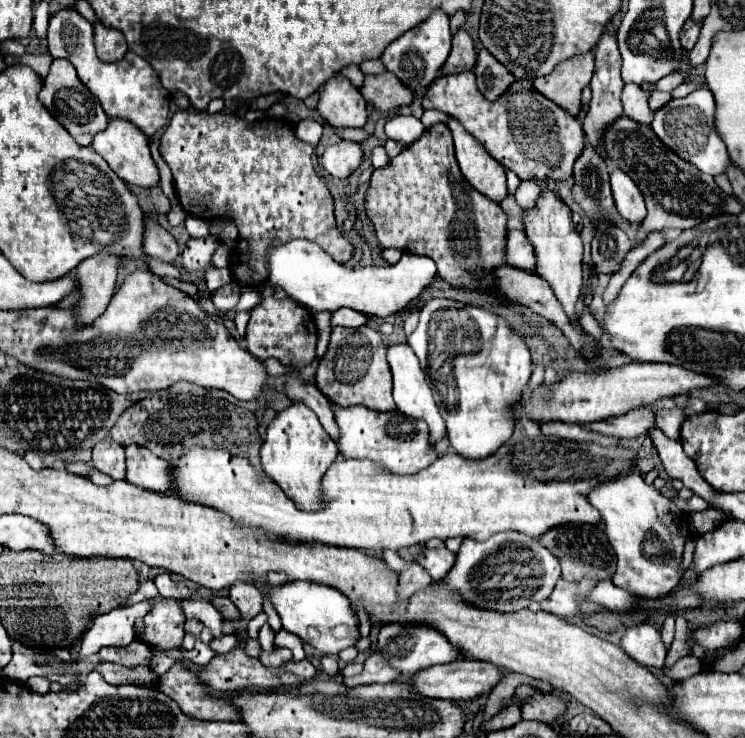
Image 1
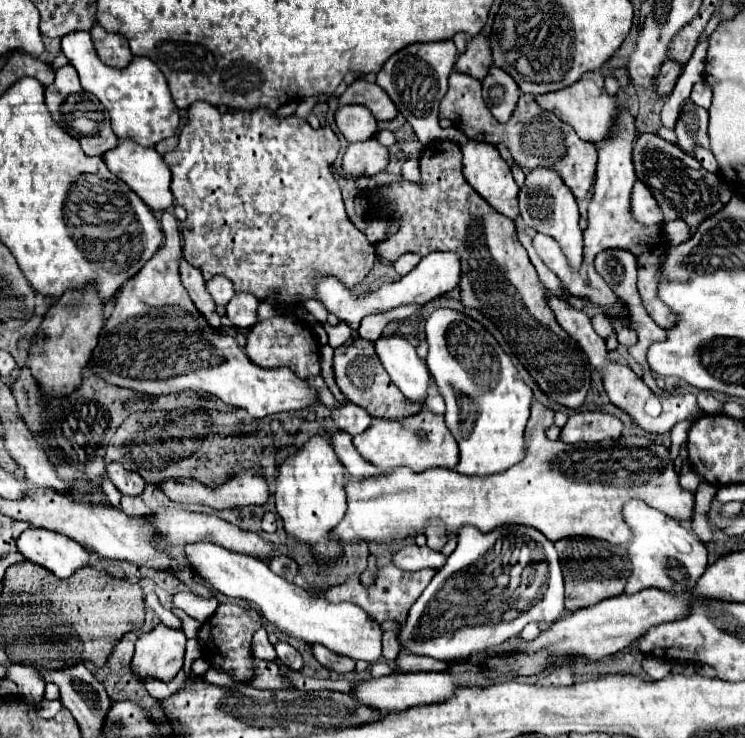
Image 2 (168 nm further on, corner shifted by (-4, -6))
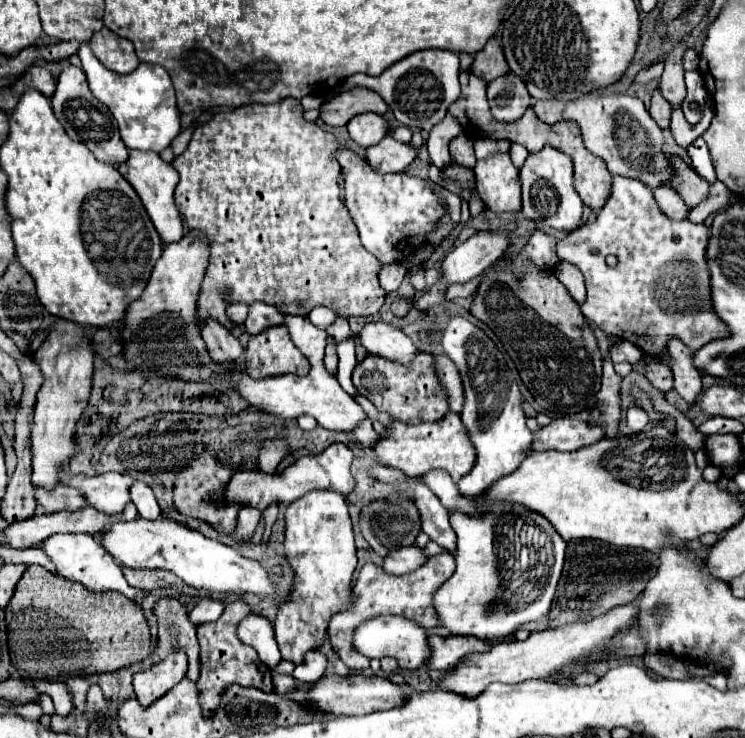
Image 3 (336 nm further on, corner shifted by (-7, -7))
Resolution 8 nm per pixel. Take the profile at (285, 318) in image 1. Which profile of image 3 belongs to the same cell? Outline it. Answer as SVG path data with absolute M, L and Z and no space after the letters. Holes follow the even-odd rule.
M285 326L269 328L257 336L251 336L245 354L245 372L259 380L281 374L307 374L309 360L291 342Z

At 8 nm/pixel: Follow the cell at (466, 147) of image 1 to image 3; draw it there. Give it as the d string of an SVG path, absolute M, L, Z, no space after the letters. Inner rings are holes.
M493 154L477 160L477 194L493 212L521 212L521 182L519 170L513 166L509 154Z

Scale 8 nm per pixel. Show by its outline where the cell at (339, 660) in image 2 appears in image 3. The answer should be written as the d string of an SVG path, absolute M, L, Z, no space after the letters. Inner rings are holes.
M447 552L433 556L425 566L421 566L419 570L413 570L405 576L393 576L393 574L385 574L379 566L375 564L365 564L359 572L359 578L355 582L353 594L355 594L355 604L341 612L335 614L329 622L329 642L335 650L335 654L351 668L351 670L365 670L369 668L369 658L359 654L353 646L353 632L359 624L363 624L369 618L377 618L383 614L397 614L397 616L411 616L415 622L419 622L423 628L437 628L439 620L435 614L435 606L433 606L433 594L443 586L445 580L451 578L455 570L455 558Z

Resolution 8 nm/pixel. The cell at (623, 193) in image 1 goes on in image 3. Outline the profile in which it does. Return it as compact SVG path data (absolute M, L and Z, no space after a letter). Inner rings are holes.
M663 186L663 188L657 188L653 190L655 196L657 196L657 204L661 206L661 210L665 210L665 214L669 218L675 218L675 220L685 220L691 212L691 208L683 202L681 194L669 186Z

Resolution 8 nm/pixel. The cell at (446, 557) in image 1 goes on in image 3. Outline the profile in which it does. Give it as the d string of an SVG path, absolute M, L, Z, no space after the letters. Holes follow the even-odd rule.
M409 546L409 548L401 548L401 550L393 550L393 554L387 554L383 558L381 568L387 574L409 574L413 570L417 570L419 566L425 564L425 556L423 550L417 546Z

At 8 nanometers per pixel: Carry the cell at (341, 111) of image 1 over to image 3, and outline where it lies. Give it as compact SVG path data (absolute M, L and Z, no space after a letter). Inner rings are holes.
M359 114L347 124L349 136L363 148L379 144L389 134L389 124L379 114Z

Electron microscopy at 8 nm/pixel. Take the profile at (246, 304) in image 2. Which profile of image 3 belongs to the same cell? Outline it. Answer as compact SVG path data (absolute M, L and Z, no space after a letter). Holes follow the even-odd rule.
M255 302L253 306L249 306L249 316L245 320L245 328L247 328L249 334L255 336L255 334L261 334L267 328L281 326L283 320L285 320L285 316L275 306Z

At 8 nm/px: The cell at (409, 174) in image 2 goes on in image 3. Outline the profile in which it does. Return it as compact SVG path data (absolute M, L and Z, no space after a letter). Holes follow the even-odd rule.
M432 184L432 189L437 190L438 195L443 199L445 205L450 211L450 217L455 224L461 220L461 204L462 200L460 197L448 190Z

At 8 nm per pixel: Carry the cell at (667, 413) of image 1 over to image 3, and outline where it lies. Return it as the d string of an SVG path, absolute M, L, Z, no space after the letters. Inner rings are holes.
M677 338L669 342L667 350L671 356L671 372L675 380L675 390L685 402L693 404L695 398L701 394L701 378L703 378L703 374L697 372L697 368L693 366L693 352Z

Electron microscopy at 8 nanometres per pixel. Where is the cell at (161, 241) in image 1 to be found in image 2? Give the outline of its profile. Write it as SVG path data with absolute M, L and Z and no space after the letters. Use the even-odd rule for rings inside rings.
M180 257L178 265L180 265L182 285L184 285L186 291L190 293L190 299L194 301L194 305L198 307L198 311L202 311L202 315L206 315L208 323L210 323L214 329L220 329L220 315L216 315L216 311L214 311L214 301L210 301L210 295L206 293L204 277L202 277L200 269L192 267L184 257Z

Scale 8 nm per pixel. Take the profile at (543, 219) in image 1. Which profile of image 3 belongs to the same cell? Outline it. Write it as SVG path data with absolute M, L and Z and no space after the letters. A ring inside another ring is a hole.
M545 146L543 150L529 154L523 168L519 170L521 186L523 186L523 216L527 220L537 220L541 224L549 224L557 230L575 230L579 226L583 214L583 202L573 188L573 160L567 154L561 154L553 146Z

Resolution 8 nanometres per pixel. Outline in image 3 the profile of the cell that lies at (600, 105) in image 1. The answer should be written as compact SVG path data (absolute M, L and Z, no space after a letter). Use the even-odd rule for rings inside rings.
M613 176L611 196L603 210L599 210L597 222L581 224L567 238L559 240L557 254L559 260L575 264L585 276L587 300L581 304L581 312L589 322L615 340L633 342L647 356L661 356L671 338L679 338L691 350L699 350L713 340L729 336L727 324L713 310L711 276L705 254L709 236L711 234L705 224L693 224L691 220L675 222L667 218L657 206L653 190L643 182ZM607 256L617 256L615 268L607 266Z

